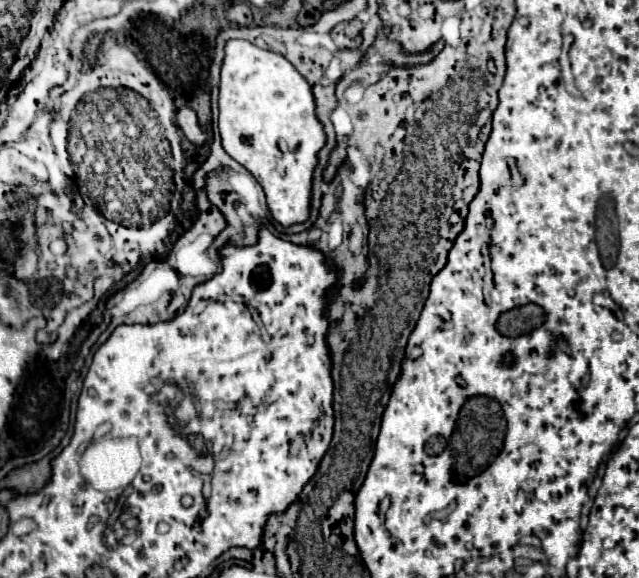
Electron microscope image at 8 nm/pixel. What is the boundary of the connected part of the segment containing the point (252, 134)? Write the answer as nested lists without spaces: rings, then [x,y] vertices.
[[[231,39],[225,43],[225,59],[219,79],[219,135],[225,153],[251,171],[263,185],[267,205],[275,221],[283,227],[303,223],[309,215],[311,175],[317,163],[317,151],[325,145],[325,133],[315,117],[315,101],[309,83],[283,55],[259,49],[245,39]]]

